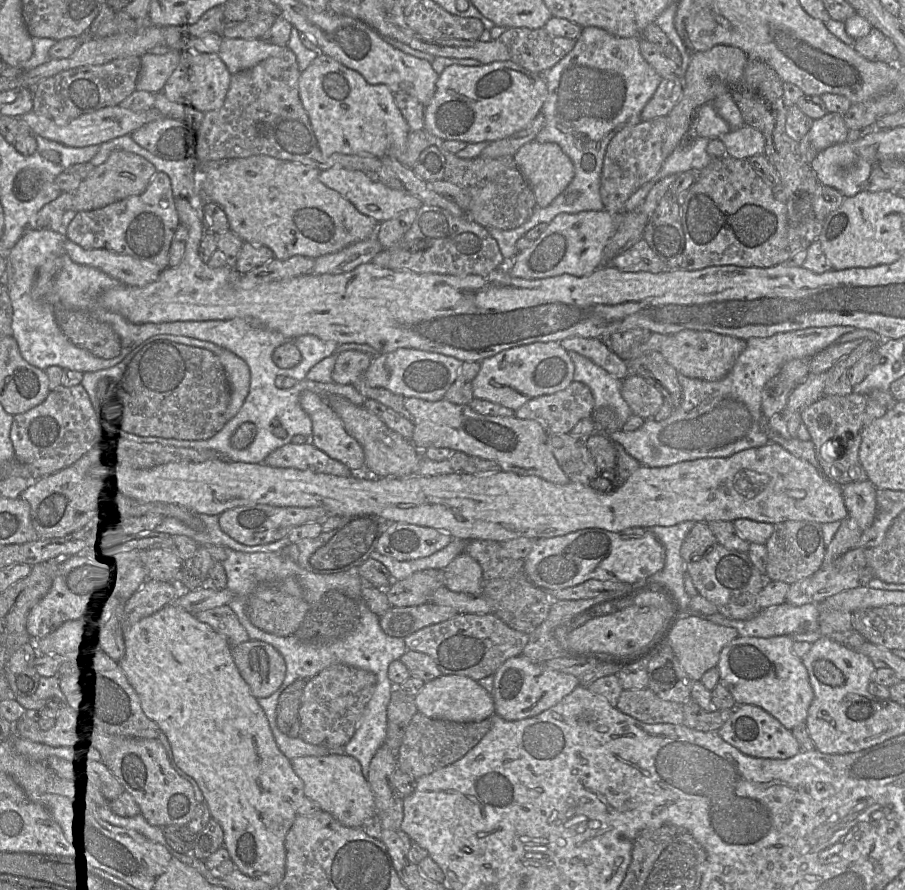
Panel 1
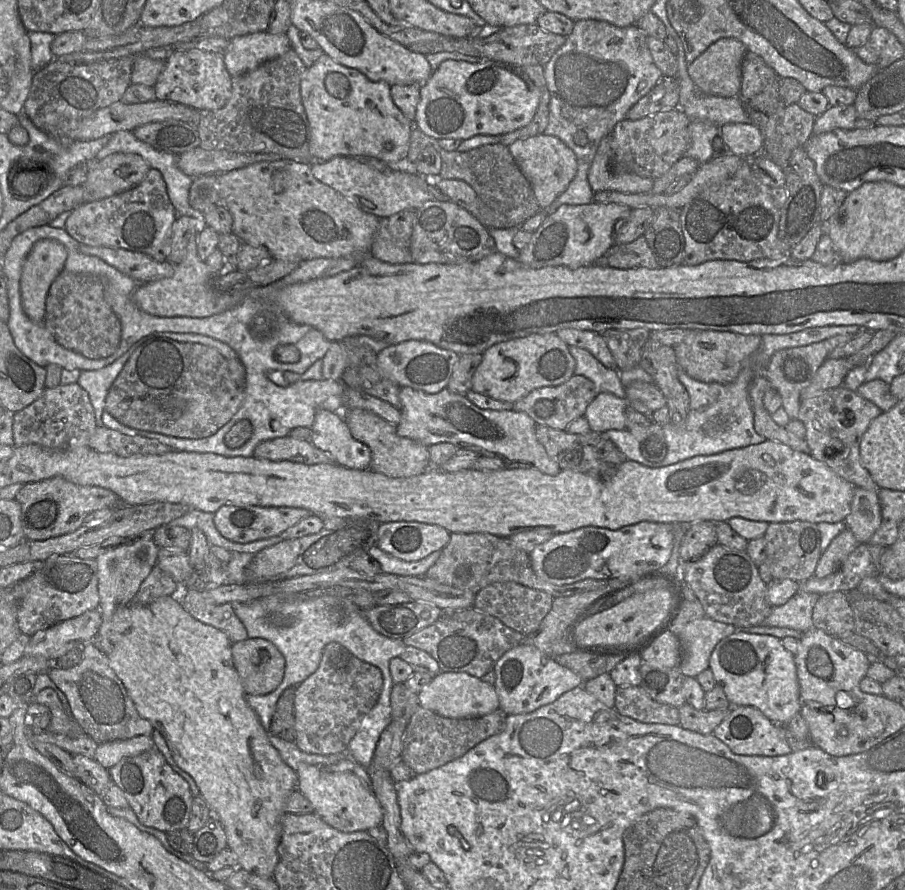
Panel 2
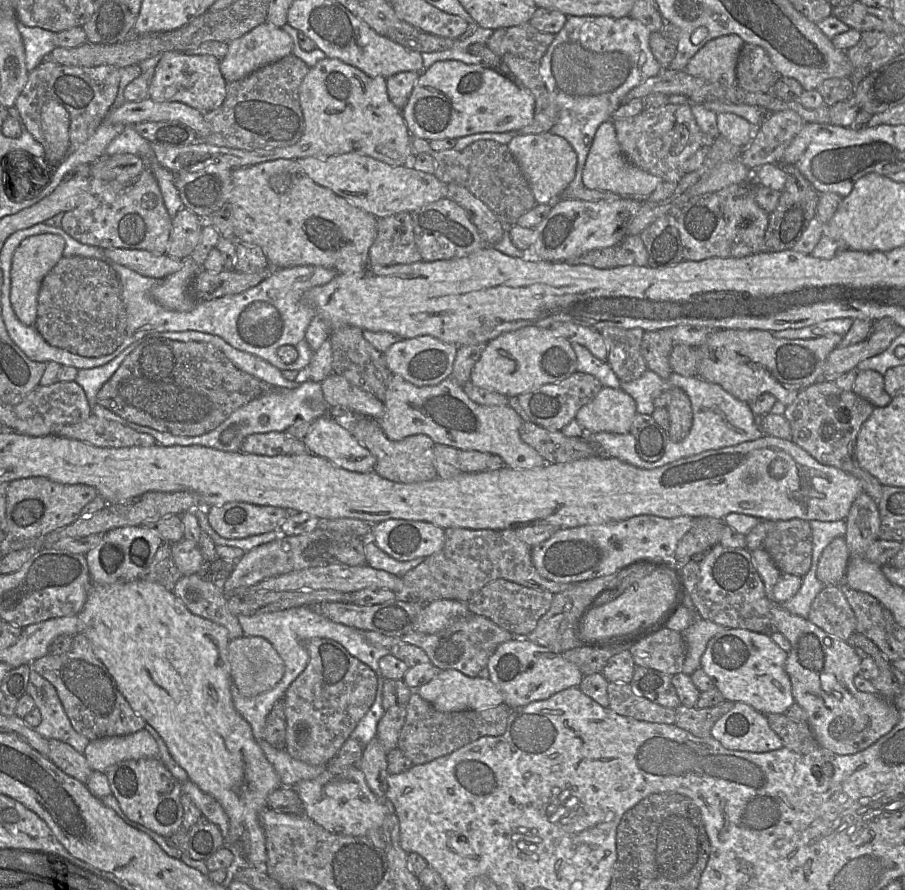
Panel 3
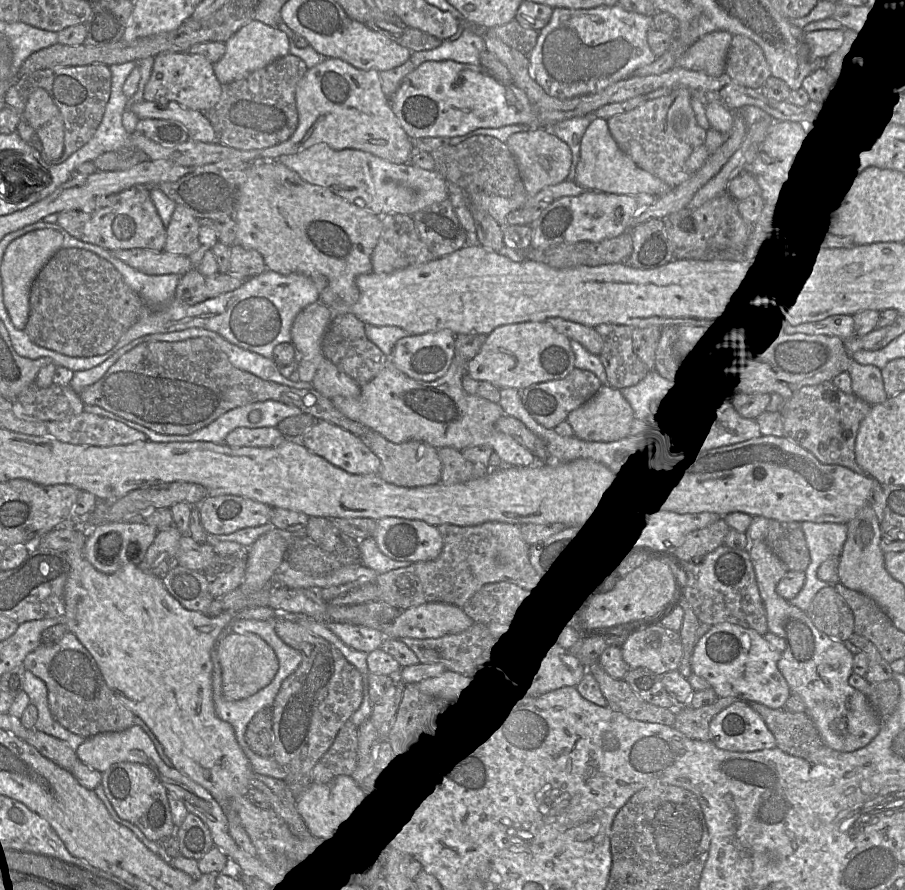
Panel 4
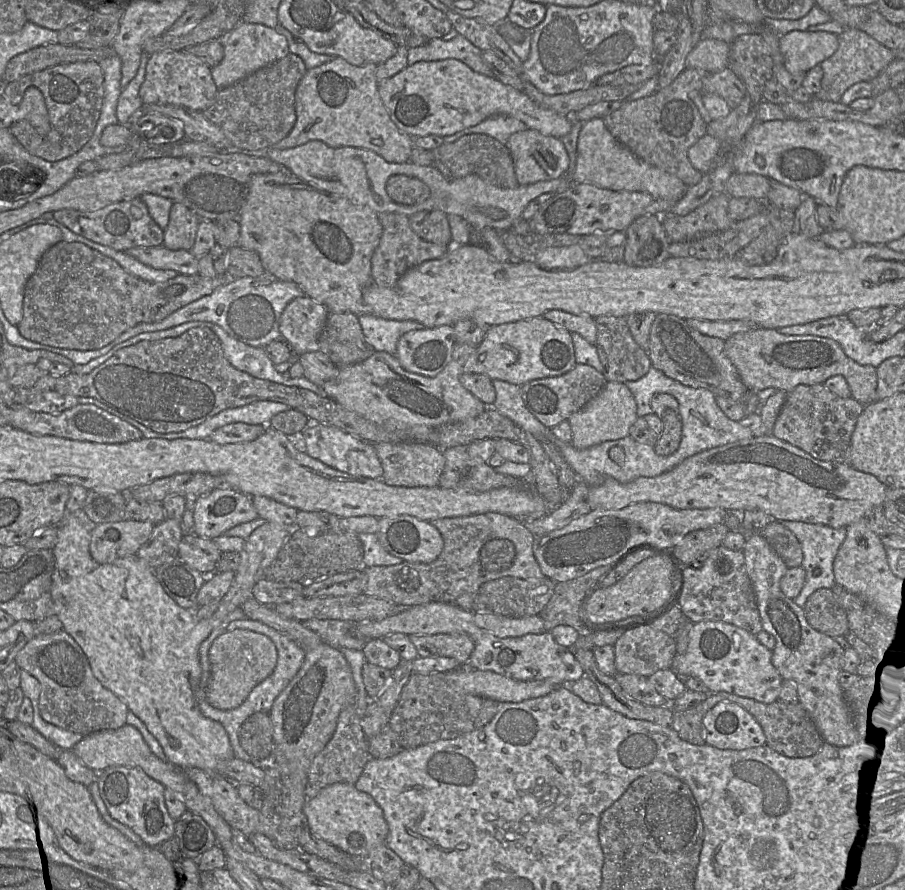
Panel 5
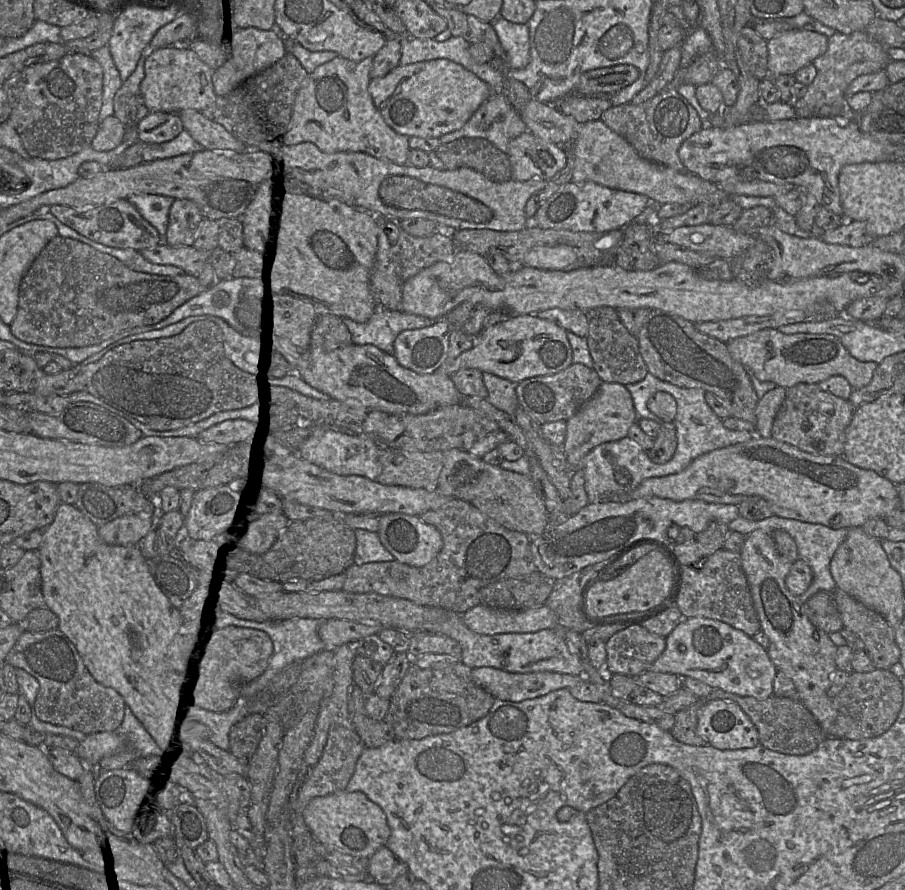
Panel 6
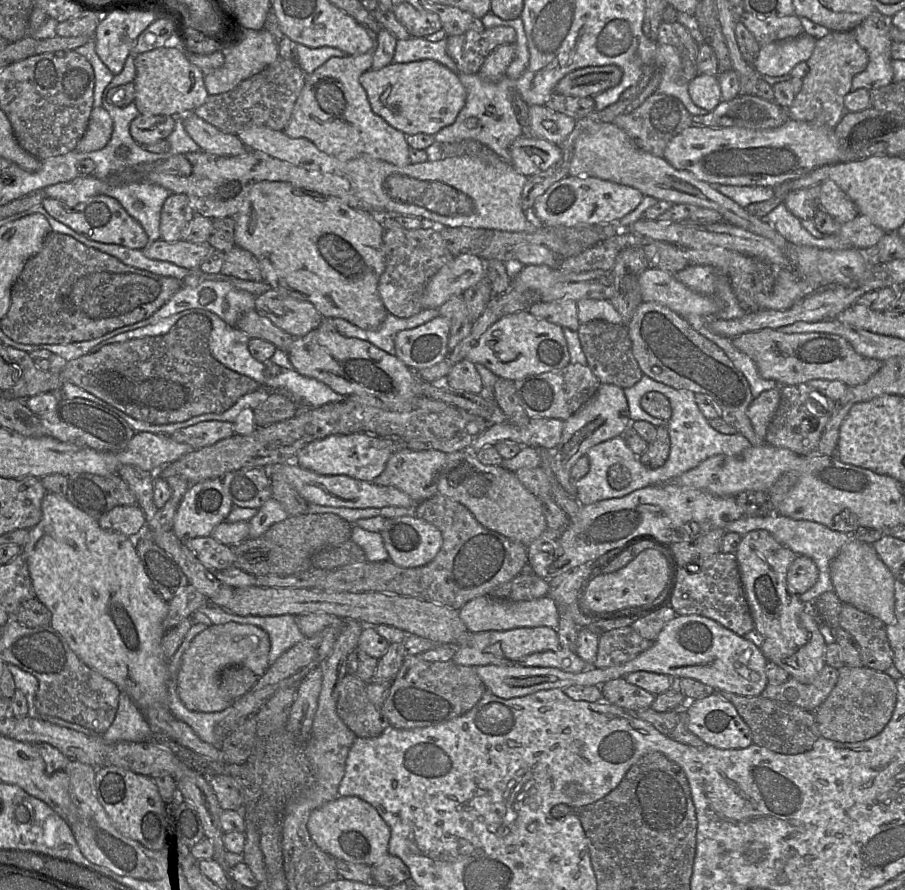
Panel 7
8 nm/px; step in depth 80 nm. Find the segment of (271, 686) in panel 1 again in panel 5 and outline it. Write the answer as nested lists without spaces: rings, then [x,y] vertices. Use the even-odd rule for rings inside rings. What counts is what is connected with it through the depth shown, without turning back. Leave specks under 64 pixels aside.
[[[226,630],[208,651],[211,675],[208,679],[207,702],[214,708],[230,710],[241,705],[259,683],[270,676],[277,664],[277,650],[265,635],[244,630]]]

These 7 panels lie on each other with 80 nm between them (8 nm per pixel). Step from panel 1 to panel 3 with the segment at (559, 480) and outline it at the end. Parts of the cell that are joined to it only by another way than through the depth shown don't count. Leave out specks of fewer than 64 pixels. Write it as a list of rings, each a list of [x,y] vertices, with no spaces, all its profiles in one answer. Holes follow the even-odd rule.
[[[393,375],[383,401],[384,412],[377,419],[388,439],[400,441],[408,436],[424,434],[435,444],[443,444],[465,451],[479,451],[495,454],[502,458],[504,467],[512,469],[532,469],[546,465],[544,458],[520,437],[524,420],[509,406],[486,406],[472,401],[452,376],[433,386],[416,386],[400,376]]]

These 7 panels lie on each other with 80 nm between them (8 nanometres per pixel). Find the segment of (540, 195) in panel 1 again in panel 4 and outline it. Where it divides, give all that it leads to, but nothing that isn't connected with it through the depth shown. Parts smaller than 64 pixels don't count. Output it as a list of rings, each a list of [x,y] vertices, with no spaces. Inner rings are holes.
[[[528,129],[512,134],[505,142],[514,156],[521,179],[529,196],[534,196],[548,186],[559,184],[570,172],[572,153],[569,146],[548,129]]]

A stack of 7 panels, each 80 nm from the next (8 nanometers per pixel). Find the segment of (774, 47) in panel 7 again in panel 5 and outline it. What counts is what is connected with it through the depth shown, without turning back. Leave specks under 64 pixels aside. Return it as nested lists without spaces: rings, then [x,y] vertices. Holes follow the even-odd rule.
[[[790,31],[780,35],[779,50],[786,70],[806,73],[832,56],[839,46],[838,35],[826,31]]]

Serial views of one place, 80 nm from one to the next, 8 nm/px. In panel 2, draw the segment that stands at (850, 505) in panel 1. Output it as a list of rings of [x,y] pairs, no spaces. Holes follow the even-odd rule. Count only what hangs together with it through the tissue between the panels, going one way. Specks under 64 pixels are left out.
[[[855,487],[845,523],[859,544],[868,543],[881,524],[881,506],[877,491]]]

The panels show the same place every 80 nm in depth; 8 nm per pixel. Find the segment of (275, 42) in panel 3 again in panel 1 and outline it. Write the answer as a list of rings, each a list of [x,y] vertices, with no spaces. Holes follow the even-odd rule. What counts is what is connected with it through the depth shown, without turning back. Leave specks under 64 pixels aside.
[[[224,38],[218,54],[233,75],[278,55],[285,48],[288,47],[274,45],[263,39]]]

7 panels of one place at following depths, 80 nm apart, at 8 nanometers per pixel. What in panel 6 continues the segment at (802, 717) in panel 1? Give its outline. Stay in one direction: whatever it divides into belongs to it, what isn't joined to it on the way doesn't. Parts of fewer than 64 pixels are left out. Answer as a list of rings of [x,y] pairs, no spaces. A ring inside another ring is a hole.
[[[692,617],[683,619],[665,639],[665,650],[651,665],[651,671],[690,677],[738,696],[758,700],[773,696],[773,681],[778,670],[767,650],[743,631],[719,620]]]

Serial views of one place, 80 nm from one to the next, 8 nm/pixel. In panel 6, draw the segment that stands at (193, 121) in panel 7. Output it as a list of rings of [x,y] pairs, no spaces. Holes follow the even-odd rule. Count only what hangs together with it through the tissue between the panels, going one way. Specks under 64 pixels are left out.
[[[182,110],[177,113],[183,129],[201,149],[216,152],[242,152],[244,144],[235,139],[221,125],[204,117],[200,111]]]

